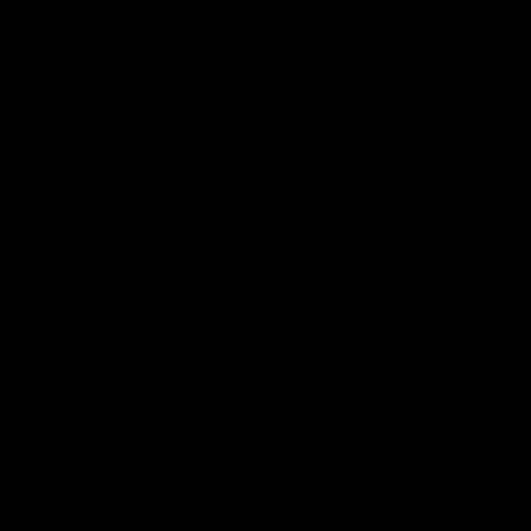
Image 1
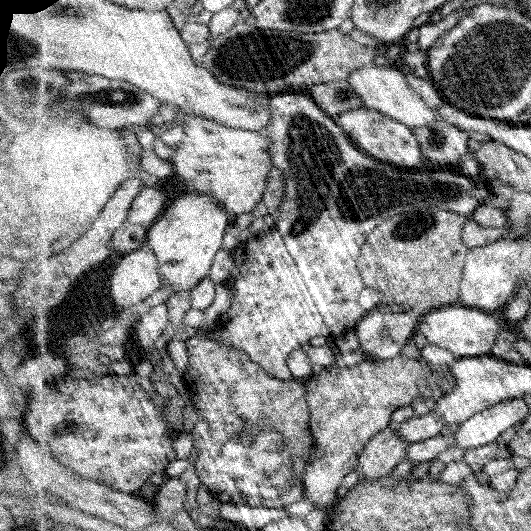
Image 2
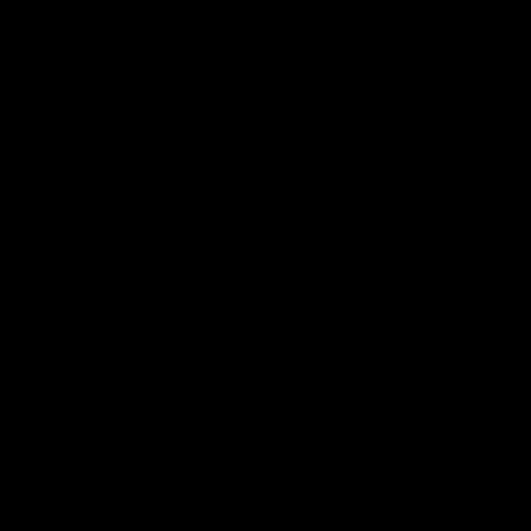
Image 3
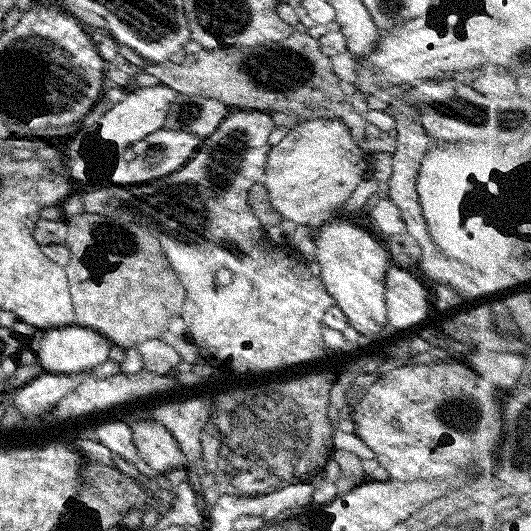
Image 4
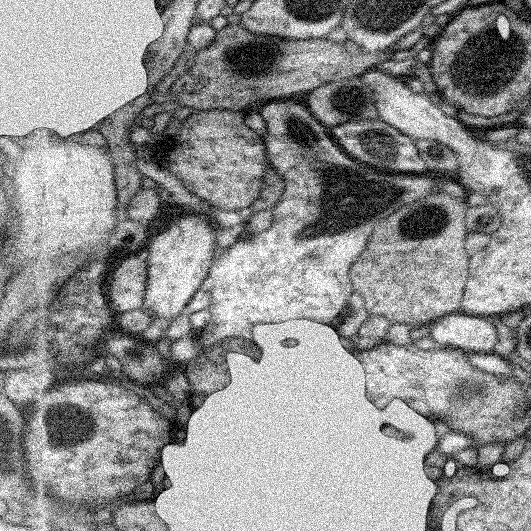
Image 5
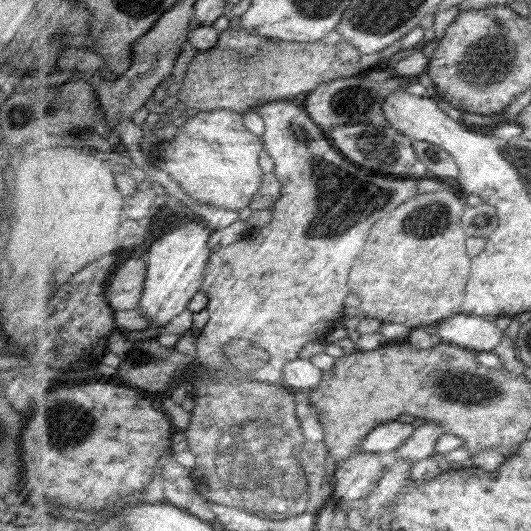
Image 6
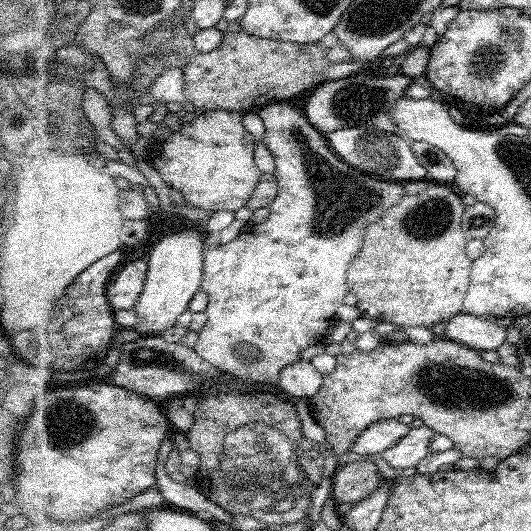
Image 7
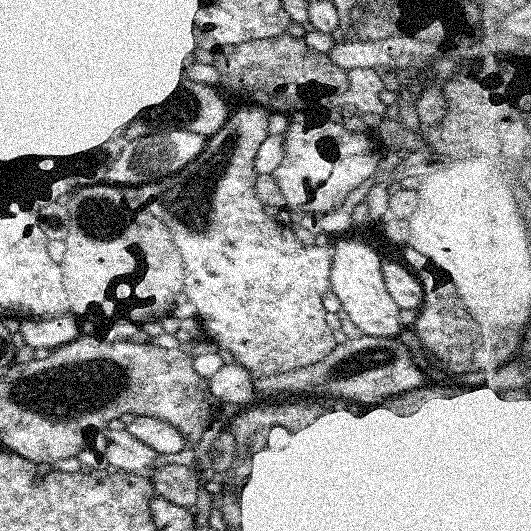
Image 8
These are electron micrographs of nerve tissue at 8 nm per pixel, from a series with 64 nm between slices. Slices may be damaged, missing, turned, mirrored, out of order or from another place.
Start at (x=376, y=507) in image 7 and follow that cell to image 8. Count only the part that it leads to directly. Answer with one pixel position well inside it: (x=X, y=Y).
(x=168, y=519)

